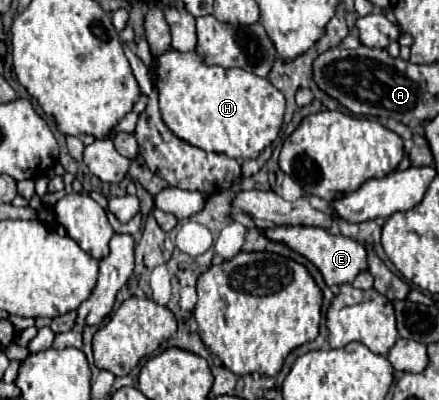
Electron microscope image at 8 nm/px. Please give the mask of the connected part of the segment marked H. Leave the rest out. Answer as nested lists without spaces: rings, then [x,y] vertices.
[[[168,51],[156,59],[156,71],[150,77],[156,81],[160,93],[160,113],[170,131],[204,151],[224,153],[232,159],[256,159],[280,133],[284,117],[284,95],[266,79],[244,69],[224,69],[216,65],[204,65],[194,51]]]

